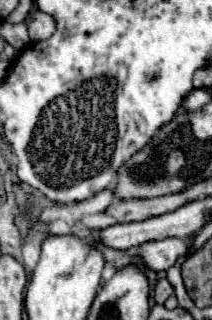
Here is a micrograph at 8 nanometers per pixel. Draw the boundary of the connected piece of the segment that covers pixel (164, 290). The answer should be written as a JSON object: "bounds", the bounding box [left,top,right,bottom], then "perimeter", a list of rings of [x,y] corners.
{"bounds":[154,278,174,304],"perimeter":[[[160,278],[160,280],[156,282],[156,288],[154,288],[154,300],[156,300],[156,304],[164,304],[164,300],[166,300],[170,294],[174,294],[170,282],[168,282],[166,278]]]}

